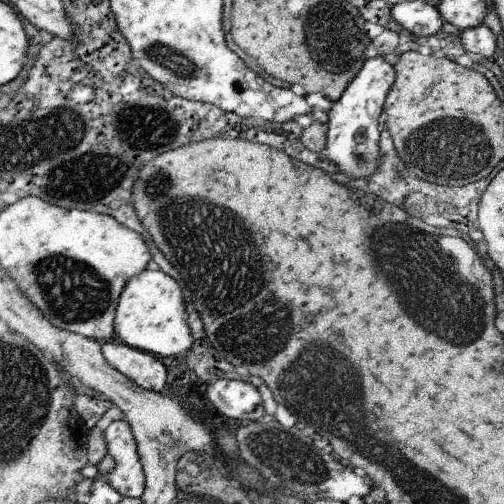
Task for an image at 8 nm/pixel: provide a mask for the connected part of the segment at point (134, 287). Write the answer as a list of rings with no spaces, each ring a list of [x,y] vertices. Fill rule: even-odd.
[[[162,270],[142,271],[134,275],[119,298],[114,317],[115,338],[125,345],[159,356],[161,359],[186,354],[194,344],[184,312],[184,298],[178,282]]]

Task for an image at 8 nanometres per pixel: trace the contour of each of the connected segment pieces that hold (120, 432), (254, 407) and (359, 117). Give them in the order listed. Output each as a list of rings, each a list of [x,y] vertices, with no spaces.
[[[125,419],[112,421],[103,435],[108,452],[115,460],[106,482],[123,497],[141,498],[145,489],[145,474],[130,423]]]
[[[218,379],[208,384],[206,396],[221,415],[232,420],[258,420],[264,416],[262,396],[250,382]]]
[[[384,56],[368,58],[328,112],[327,141],[323,154],[327,156],[328,163],[332,162],[351,178],[369,178],[379,167],[381,132],[378,124],[383,118],[386,95],[394,81],[394,67],[384,61]]]

